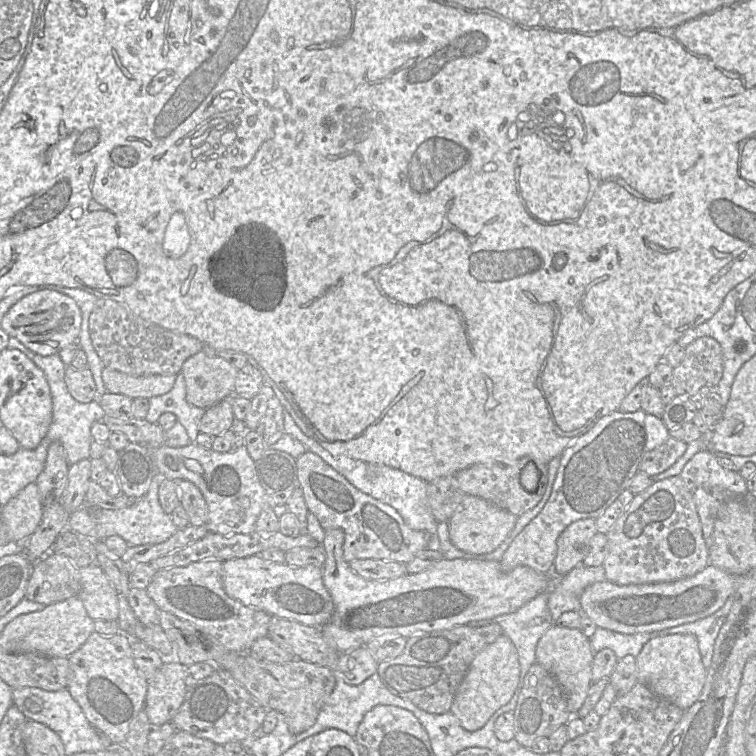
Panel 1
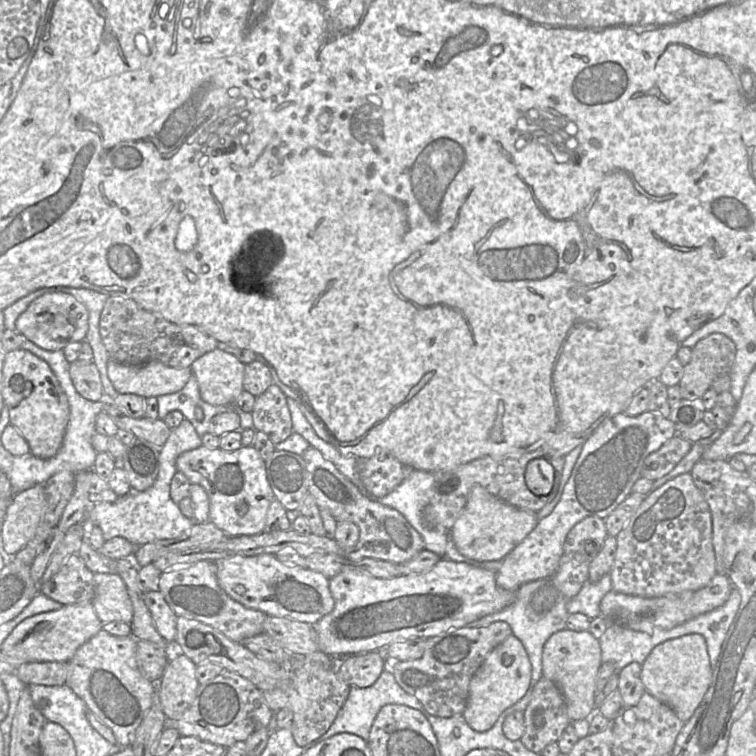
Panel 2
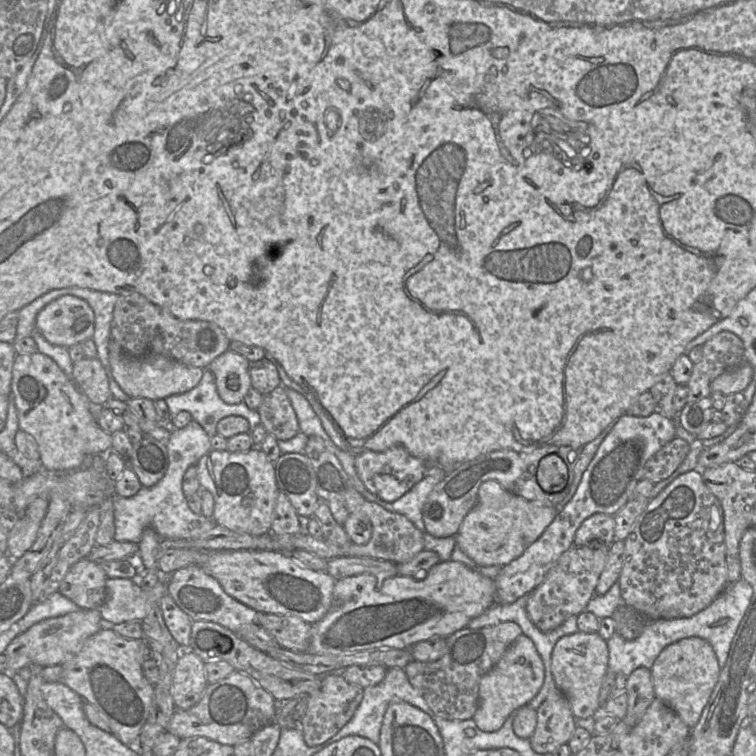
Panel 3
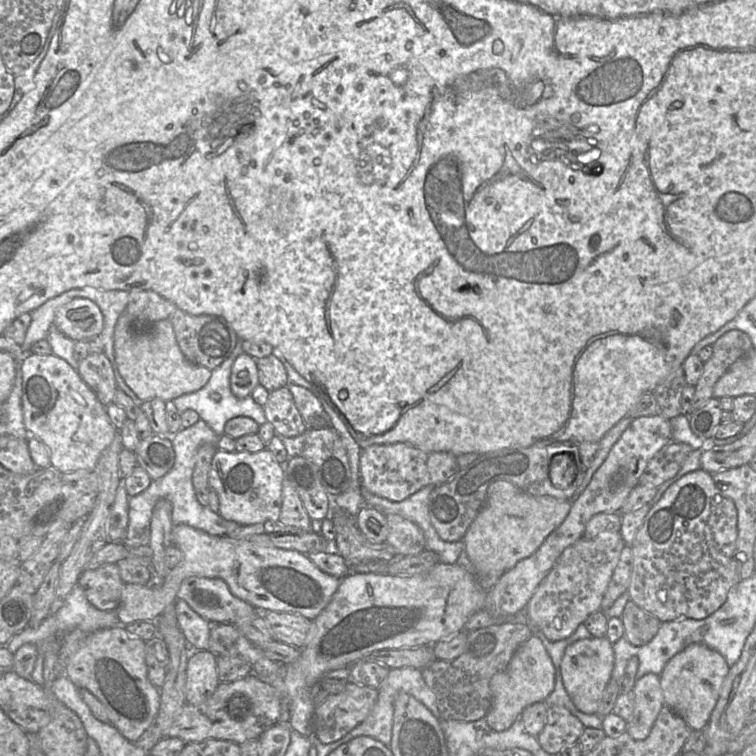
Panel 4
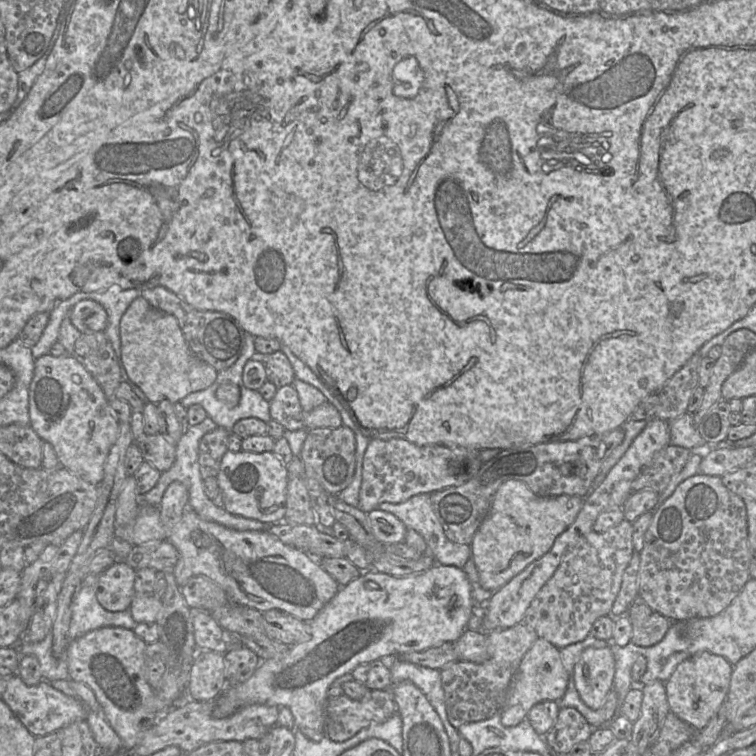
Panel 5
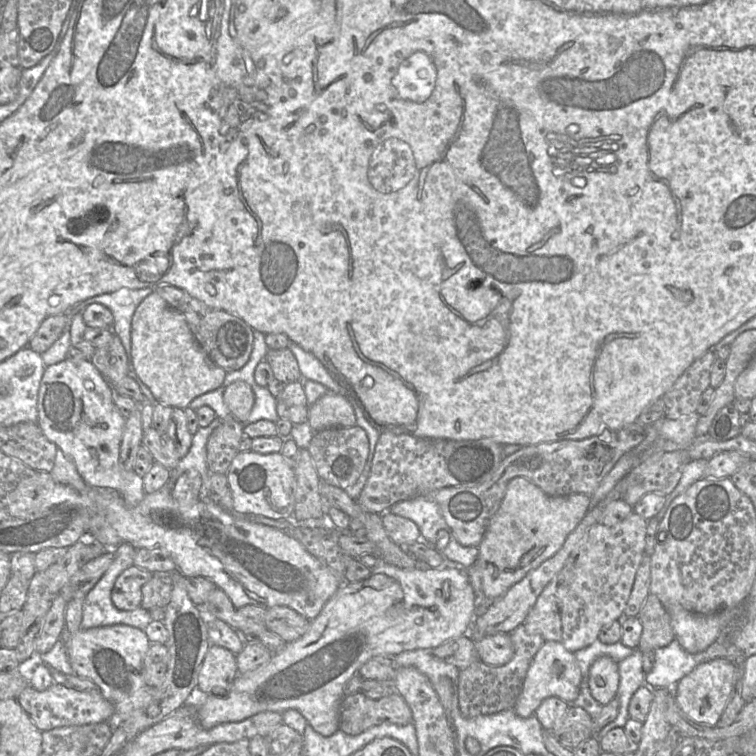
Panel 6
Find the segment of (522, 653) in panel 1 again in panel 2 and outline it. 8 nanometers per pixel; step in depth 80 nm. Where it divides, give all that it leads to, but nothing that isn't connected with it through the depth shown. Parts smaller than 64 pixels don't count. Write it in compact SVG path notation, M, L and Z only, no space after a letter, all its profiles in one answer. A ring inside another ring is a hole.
M542 578L536 581L531 581L523 584L518 590L516 595L516 600L505 607L504 609L483 616L477 620L468 623L468 627L483 627L495 621L504 621L508 623L512 629L512 635L516 636L523 644L531 666L532 666L532 683L536 683L542 676L542 652L545 642L548 638L559 630L566 629L566 621L570 613L566 610L567 598L558 598L554 606L547 612L538 614L531 607L530 600L533 594L543 585L549 581L549 578Z

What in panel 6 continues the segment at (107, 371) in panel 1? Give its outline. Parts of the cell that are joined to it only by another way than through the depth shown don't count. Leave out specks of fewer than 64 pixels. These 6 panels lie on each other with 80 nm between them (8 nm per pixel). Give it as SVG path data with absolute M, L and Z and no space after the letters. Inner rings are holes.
M157 292L143 299L131 322L131 356L127 375L140 386L146 400L173 408L187 408L196 397L219 388L227 372L216 365L197 343L185 316L172 308Z

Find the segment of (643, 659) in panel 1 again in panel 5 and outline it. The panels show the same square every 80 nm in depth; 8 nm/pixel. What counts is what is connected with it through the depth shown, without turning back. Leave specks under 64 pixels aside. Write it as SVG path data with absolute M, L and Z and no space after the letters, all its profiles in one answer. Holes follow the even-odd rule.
M701 652L680 663L664 683L670 712L695 731L704 729L725 701L733 668L724 657L708 652Z

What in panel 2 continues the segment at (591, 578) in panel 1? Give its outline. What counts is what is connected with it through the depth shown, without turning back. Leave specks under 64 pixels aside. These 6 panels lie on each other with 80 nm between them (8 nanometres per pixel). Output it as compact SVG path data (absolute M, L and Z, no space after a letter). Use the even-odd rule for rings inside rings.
M609 574L604 575L598 582L587 581L579 593L566 602L566 610L572 614L583 613L589 618L600 616L600 602L604 595L612 590Z

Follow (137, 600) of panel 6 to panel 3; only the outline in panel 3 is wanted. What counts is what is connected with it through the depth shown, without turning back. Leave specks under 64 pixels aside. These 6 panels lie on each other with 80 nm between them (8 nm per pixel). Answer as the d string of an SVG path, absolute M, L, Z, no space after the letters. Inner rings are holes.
M84 558L69 569L57 592L81 609L98 609L106 598L107 578L98 563Z

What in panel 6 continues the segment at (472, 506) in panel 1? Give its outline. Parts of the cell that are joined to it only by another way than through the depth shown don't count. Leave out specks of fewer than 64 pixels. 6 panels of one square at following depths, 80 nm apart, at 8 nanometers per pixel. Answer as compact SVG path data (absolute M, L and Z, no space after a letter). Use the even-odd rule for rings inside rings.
M512 478L477 547L476 567L486 598L492 601L501 597L530 570L553 556L590 507L591 496L579 493L549 496L527 478Z

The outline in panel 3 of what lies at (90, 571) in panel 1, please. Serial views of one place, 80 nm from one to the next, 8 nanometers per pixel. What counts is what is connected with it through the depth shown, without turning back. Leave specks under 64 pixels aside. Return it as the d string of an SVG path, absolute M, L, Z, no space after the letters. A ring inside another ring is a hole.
M163 575L158 583L148 590L141 588L131 579L108 577L106 598L98 608L101 618L113 624L141 622L150 609L167 594L168 576Z

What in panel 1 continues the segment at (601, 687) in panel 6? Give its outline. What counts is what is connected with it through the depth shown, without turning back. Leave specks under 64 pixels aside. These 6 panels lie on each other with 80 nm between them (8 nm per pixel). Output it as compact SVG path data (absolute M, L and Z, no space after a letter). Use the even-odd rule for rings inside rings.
M552 625L540 638L536 646L536 662L551 673L559 682L572 715L584 704L592 684L594 651L590 640L580 629Z

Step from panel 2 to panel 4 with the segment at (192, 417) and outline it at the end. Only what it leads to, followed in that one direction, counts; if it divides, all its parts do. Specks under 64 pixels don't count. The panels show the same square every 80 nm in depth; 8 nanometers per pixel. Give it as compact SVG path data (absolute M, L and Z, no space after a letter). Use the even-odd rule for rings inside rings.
M242 341L237 343L232 355L228 359L226 359L220 366L211 370L211 377L204 387L195 392L184 394L172 400L175 407L180 412L184 412L187 409L195 410L199 414L200 419L205 421L218 436L226 435L224 433L225 424L230 419L238 416L250 417L259 425L267 422L264 407L256 403L251 395L248 395L245 398L237 398L233 395L230 389L233 363L240 354L244 353L241 343Z

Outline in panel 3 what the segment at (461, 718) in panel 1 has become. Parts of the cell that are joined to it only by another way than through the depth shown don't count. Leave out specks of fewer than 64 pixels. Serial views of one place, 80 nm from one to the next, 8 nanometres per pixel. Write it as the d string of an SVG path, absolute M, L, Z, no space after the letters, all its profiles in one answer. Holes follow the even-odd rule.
M522 634L516 638L500 660L482 676L479 682L478 707L472 720L483 732L495 732L508 717L539 693L545 678L545 668L533 641Z

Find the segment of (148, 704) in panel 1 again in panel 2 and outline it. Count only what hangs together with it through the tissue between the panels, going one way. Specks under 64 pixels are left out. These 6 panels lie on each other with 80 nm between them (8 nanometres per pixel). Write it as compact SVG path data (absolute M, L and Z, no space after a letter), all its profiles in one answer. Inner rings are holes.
M179 654L167 663L156 683L156 694L169 722L179 718L193 703L200 685L196 678L197 665Z

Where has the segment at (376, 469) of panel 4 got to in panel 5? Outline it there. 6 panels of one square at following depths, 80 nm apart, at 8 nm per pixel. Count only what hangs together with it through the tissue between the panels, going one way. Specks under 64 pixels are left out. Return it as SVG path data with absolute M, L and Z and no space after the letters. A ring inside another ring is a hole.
M403 438L372 439L364 454L358 508L368 513L383 502L401 503L416 494L463 484L477 474L482 464L479 449L420 446Z

